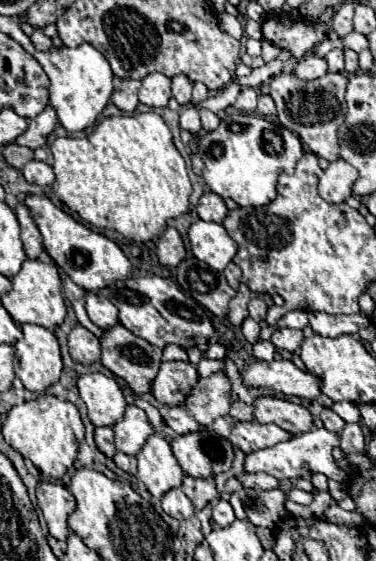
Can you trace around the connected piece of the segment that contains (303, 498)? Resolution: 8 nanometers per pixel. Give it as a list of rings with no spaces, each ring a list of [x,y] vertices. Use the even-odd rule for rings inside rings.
[[[291,488],[291,492],[287,494],[287,498],[293,500],[293,502],[297,502],[297,504],[303,504],[303,506],[307,506],[307,504],[313,502],[313,494],[311,492],[303,492],[303,490],[297,490],[297,488]]]

